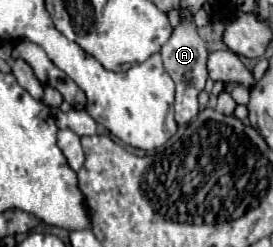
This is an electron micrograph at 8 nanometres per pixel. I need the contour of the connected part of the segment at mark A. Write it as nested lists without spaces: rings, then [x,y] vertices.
[[[191,18],[183,20],[173,30],[173,36],[161,48],[161,58],[163,58],[163,66],[165,66],[167,74],[173,78],[173,82],[177,86],[177,92],[175,92],[175,122],[177,124],[187,124],[199,112],[197,96],[203,92],[205,82],[207,82],[207,66],[205,66],[207,50],[205,50],[203,40],[199,38],[197,28],[195,28]]]

